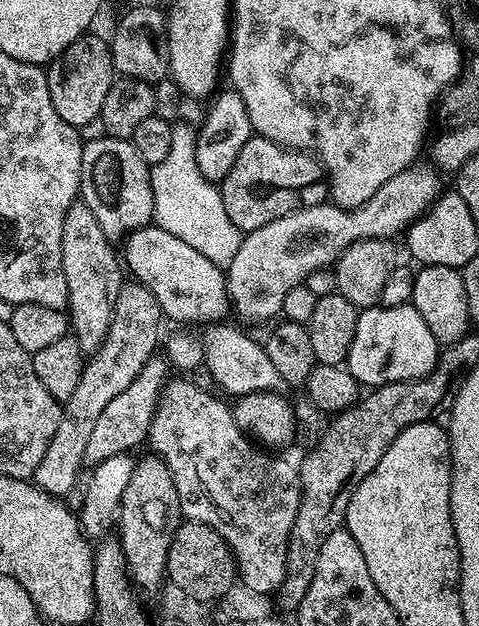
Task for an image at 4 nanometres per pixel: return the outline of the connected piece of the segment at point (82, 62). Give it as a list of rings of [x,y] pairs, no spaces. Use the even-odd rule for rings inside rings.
[[[85,33],[74,40],[60,56],[47,64],[50,101],[58,109],[58,117],[72,127],[84,129],[87,123],[95,124],[100,117],[102,101],[110,93],[114,82],[112,48],[109,40],[99,39],[91,33]]]

